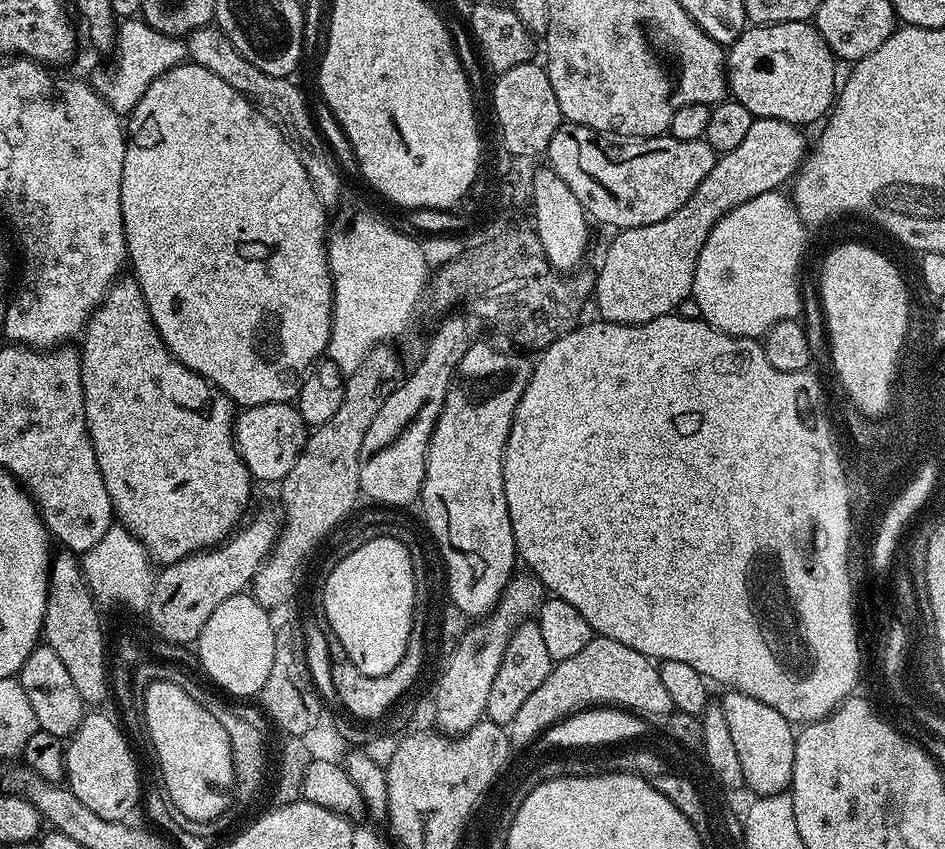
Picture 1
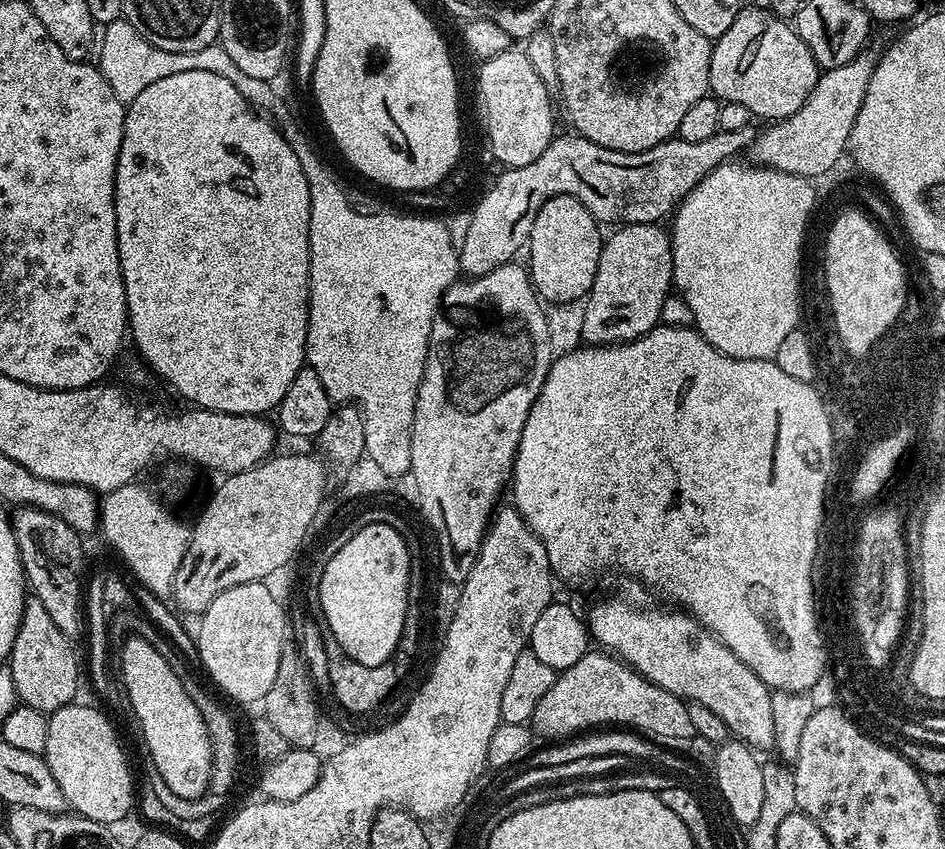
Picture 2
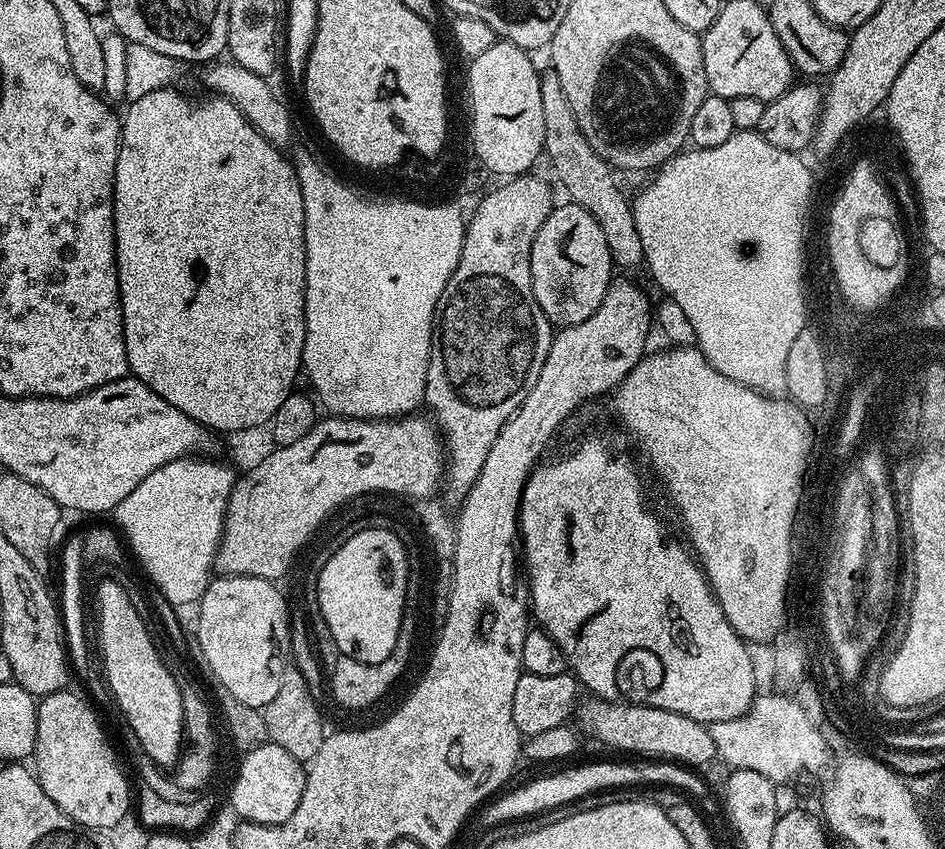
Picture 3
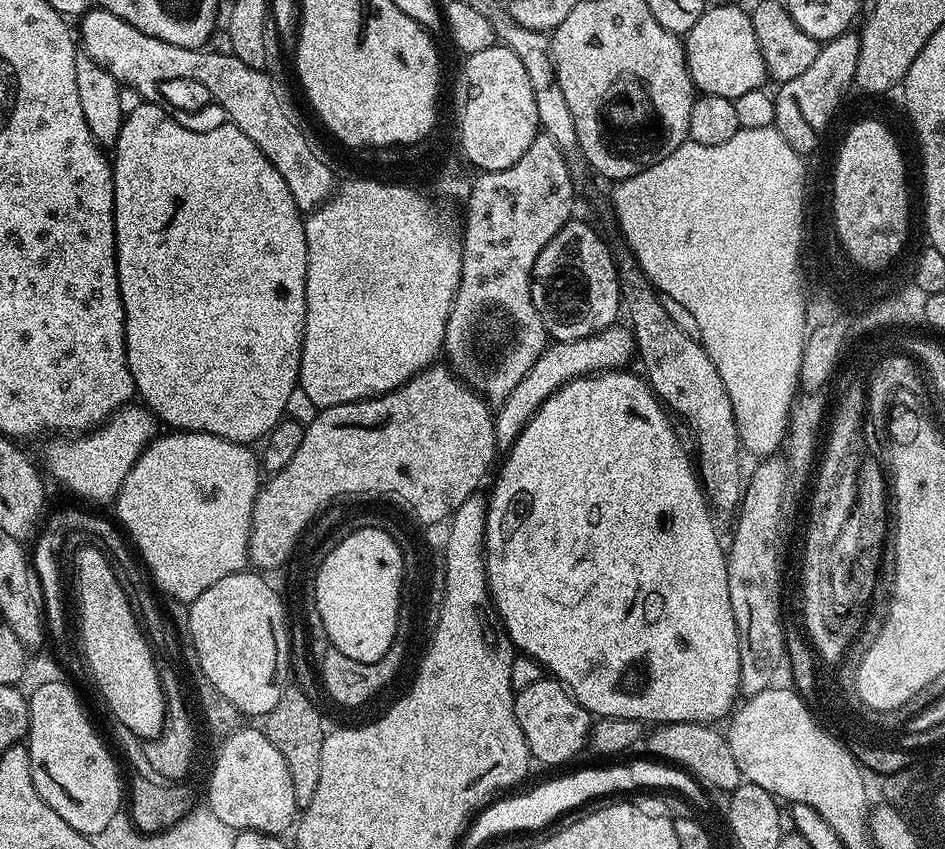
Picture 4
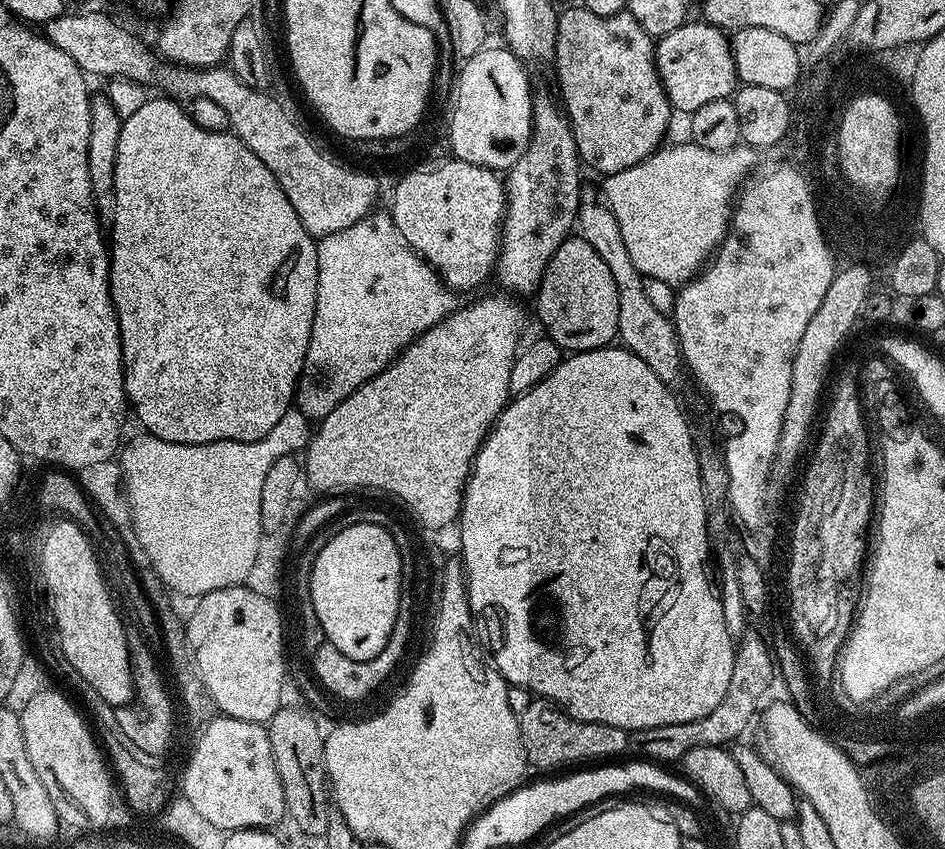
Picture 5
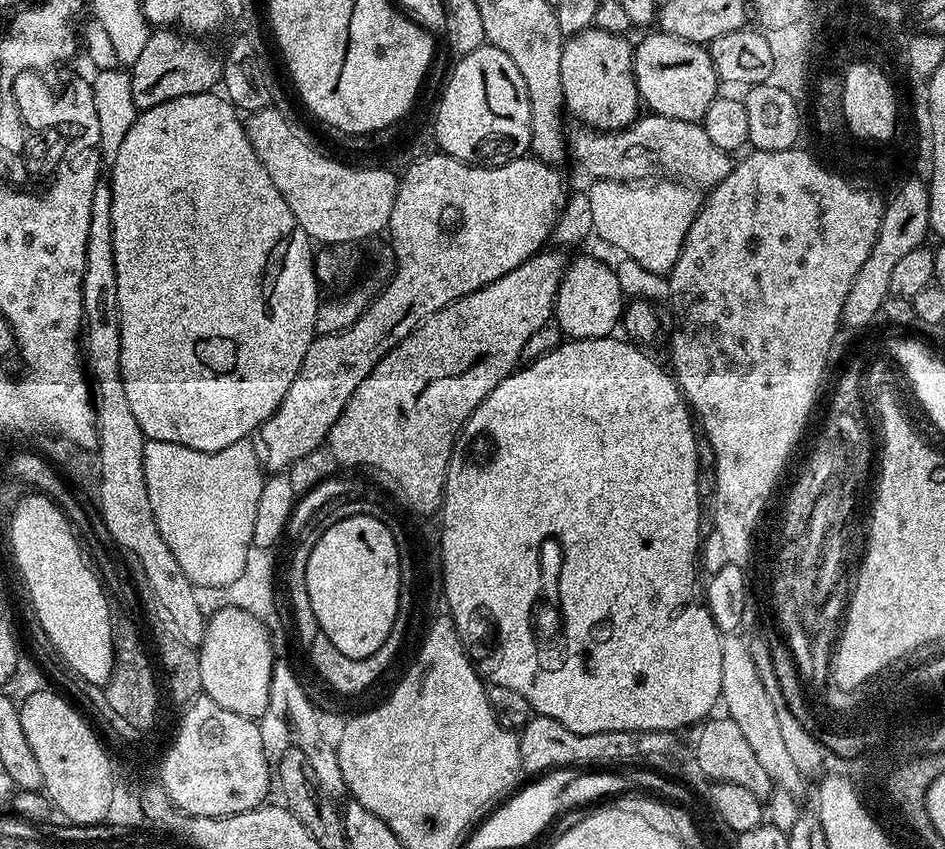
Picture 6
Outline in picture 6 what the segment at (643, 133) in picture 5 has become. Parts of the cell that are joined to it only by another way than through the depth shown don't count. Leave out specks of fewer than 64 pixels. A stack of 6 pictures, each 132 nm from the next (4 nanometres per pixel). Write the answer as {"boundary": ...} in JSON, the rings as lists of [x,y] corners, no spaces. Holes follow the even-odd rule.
{"boundary":[[[596,27],[564,41],[562,50],[562,94],[565,109],[580,119],[581,125],[598,132],[619,132],[628,128],[642,112],[640,91],[632,69],[633,45],[627,35],[610,34]]]}

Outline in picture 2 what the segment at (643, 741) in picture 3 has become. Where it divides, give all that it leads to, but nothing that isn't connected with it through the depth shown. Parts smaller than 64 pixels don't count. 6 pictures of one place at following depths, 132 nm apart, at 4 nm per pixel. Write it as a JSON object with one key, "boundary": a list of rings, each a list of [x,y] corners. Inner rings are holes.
{"boundary":[[[590,650],[582,658],[578,658],[574,666],[559,673],[554,686],[550,686],[550,690],[542,694],[538,706],[534,706],[530,721],[531,731],[539,739],[541,736],[544,742],[563,742],[589,730],[604,730],[609,726],[623,726],[625,729],[635,730],[660,742],[668,742],[666,740],[688,742],[694,735],[688,704],[681,697],[670,694],[670,690],[662,690],[662,686],[650,682],[607,650]]]}

